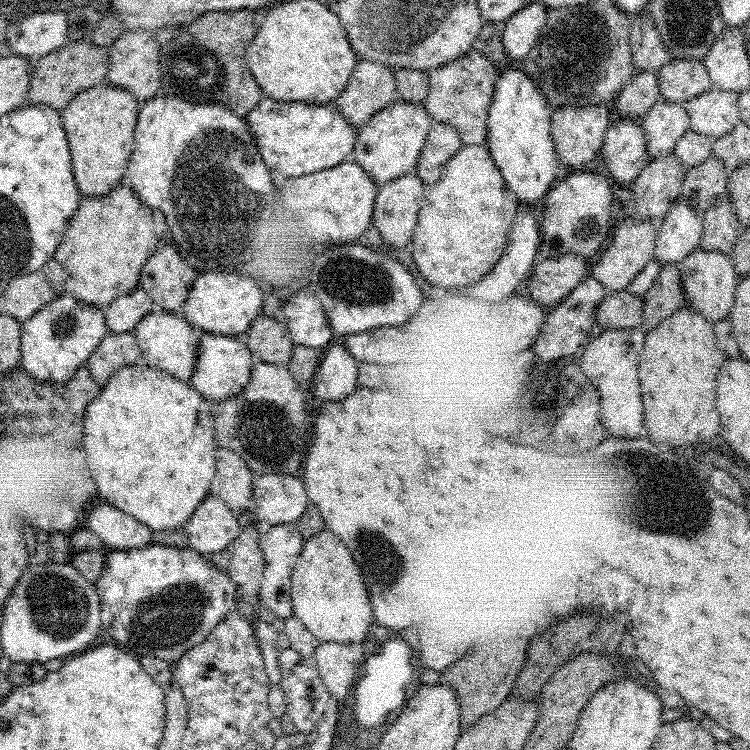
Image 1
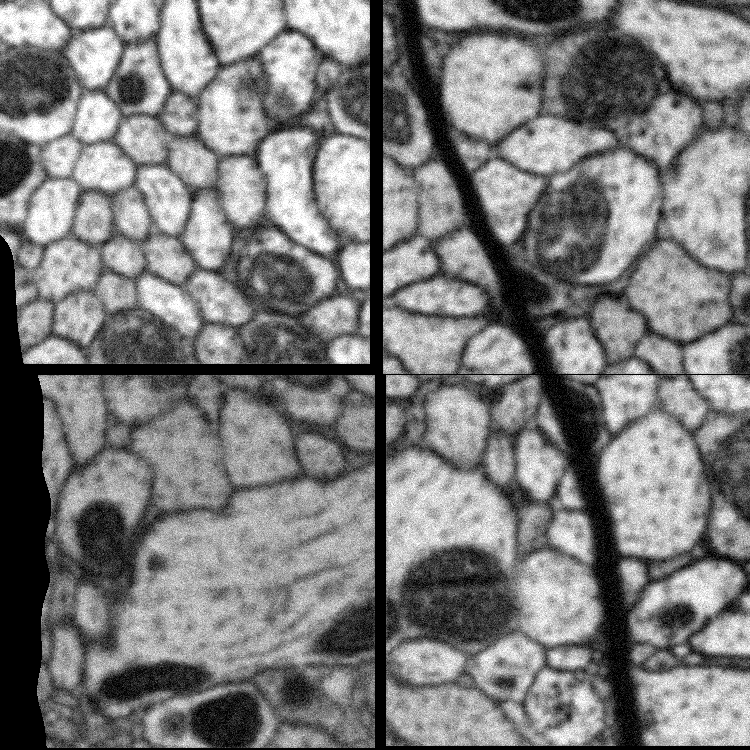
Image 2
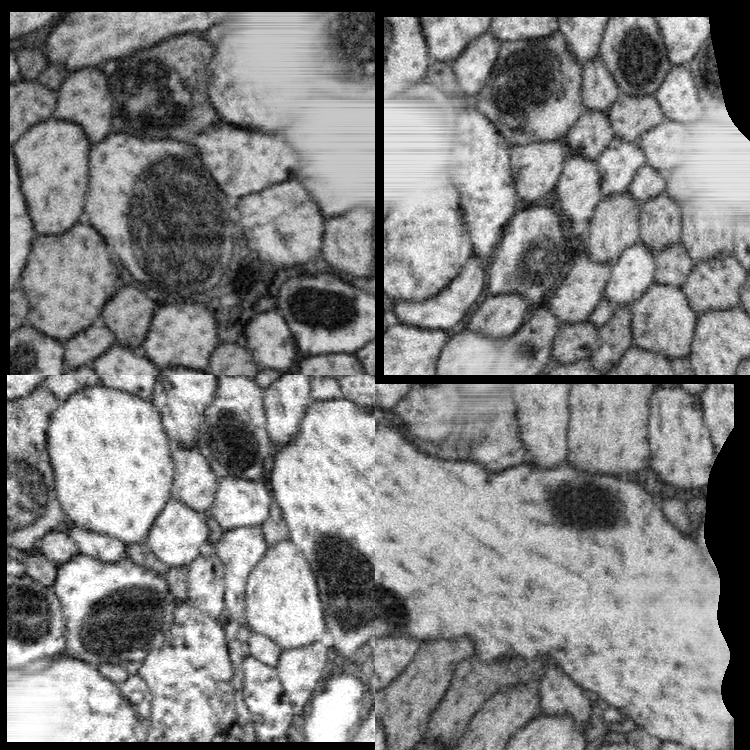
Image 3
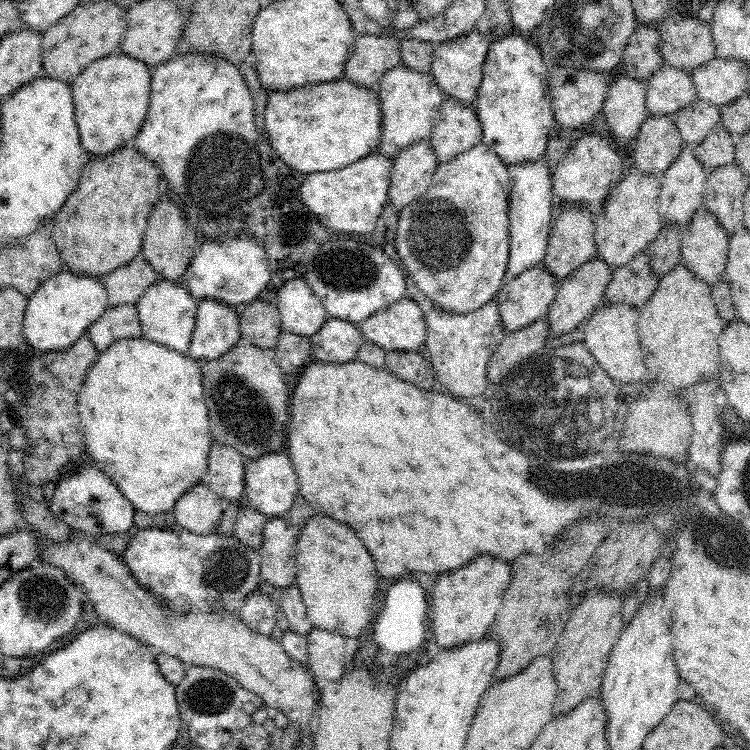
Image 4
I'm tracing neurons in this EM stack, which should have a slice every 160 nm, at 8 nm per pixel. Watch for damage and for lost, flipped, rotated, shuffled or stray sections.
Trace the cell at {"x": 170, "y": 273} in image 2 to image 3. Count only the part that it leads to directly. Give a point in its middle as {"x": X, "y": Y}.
{"x": 615, "y": 225}

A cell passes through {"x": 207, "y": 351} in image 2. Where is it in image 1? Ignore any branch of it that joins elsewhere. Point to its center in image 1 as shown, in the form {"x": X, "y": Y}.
{"x": 619, "y": 311}

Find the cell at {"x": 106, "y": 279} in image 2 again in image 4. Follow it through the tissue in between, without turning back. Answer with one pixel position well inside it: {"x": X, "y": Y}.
{"x": 725, "y": 187}

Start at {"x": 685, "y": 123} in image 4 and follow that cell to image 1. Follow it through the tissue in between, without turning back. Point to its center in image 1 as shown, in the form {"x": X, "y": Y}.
{"x": 693, "y": 149}

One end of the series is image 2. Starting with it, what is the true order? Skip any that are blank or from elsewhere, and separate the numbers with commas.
2, 3, 1, 4

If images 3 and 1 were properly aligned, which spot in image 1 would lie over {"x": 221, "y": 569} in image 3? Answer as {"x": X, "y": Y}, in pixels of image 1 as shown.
{"x": 262, "y": 569}

